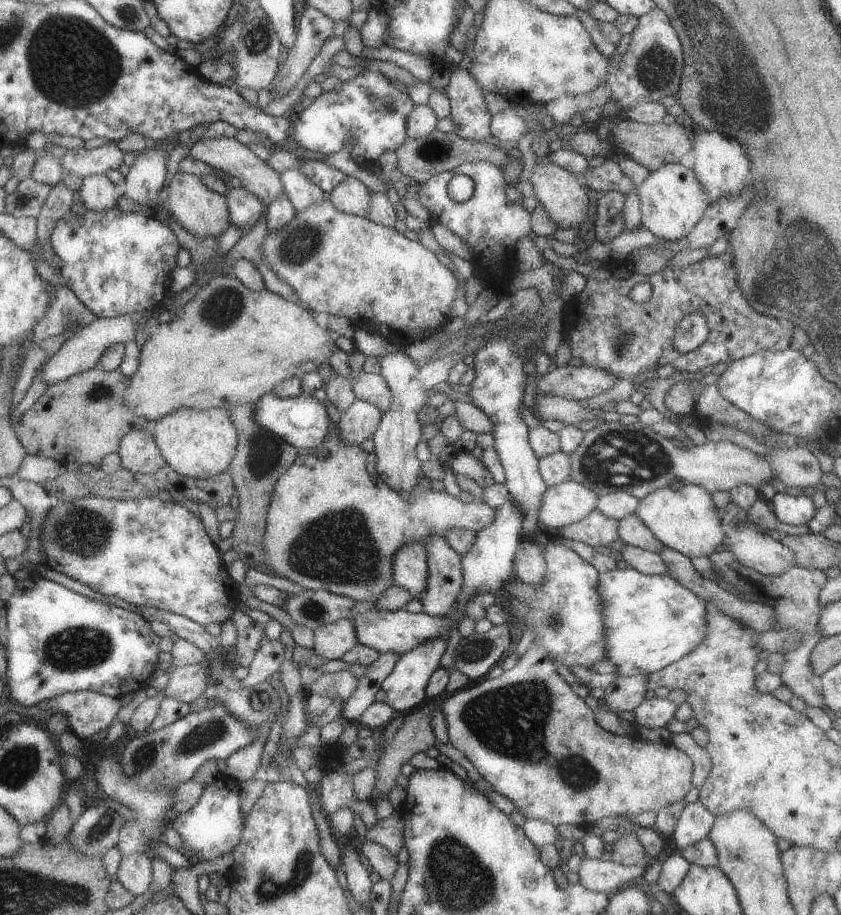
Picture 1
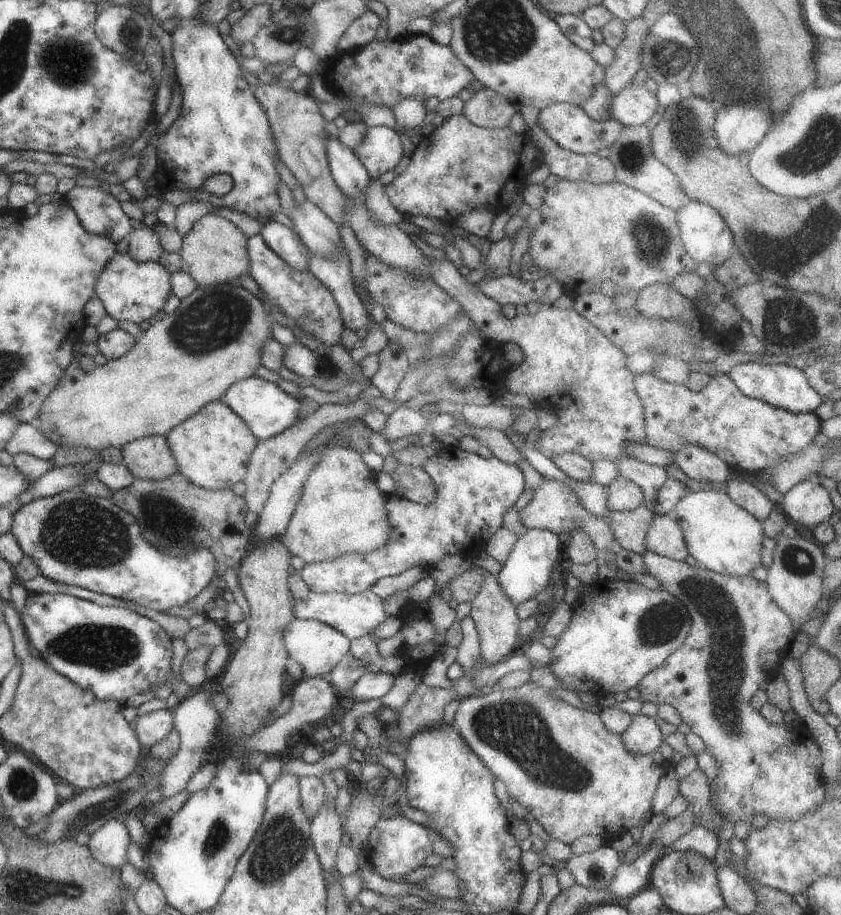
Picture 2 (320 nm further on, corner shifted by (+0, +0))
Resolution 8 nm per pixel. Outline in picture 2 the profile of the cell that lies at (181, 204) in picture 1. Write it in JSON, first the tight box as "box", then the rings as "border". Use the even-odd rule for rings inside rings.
{"box":[178,212,248,287],"border":[[[211,212],[200,216],[184,234],[178,254],[183,272],[189,274],[197,287],[236,283],[240,276],[248,275],[248,254],[245,234],[227,219]]]}

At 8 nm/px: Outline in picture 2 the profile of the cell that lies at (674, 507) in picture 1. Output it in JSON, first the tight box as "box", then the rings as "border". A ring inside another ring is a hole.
{"box":[666,490,764,577],"border":[[[691,490],[666,515],[682,530],[689,559],[696,566],[720,575],[745,577],[761,565],[759,554],[764,536],[761,521],[733,504],[723,490]]]}

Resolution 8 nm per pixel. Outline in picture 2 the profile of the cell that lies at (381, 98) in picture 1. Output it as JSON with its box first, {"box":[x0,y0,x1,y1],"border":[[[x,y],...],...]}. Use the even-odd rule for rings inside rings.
{"box":[352,125,403,179],"border":[[[382,125],[366,127],[361,144],[352,153],[362,162],[371,179],[397,166],[403,149],[399,134]]]}

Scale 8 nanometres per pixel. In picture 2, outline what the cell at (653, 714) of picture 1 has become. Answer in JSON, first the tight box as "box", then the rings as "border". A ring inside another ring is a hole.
{"box":[620,713,663,755],"border":[[[637,713],[629,726],[620,734],[624,747],[633,754],[644,755],[652,753],[663,741],[653,717]]]}

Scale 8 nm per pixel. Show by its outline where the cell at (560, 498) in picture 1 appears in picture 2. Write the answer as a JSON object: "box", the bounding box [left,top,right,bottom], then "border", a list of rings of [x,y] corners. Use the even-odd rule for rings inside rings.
{"box":[607,476,642,512],"border":[[[617,476],[607,485],[607,512],[633,510],[641,504],[642,490],[634,482]]]}

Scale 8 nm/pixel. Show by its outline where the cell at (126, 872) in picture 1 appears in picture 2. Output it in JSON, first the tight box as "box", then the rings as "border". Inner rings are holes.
{"box":[86,819,129,870],"border":[[[111,819],[90,834],[86,845],[93,860],[120,870],[123,860],[126,859],[126,846],[129,840],[124,822],[120,819]]]}

